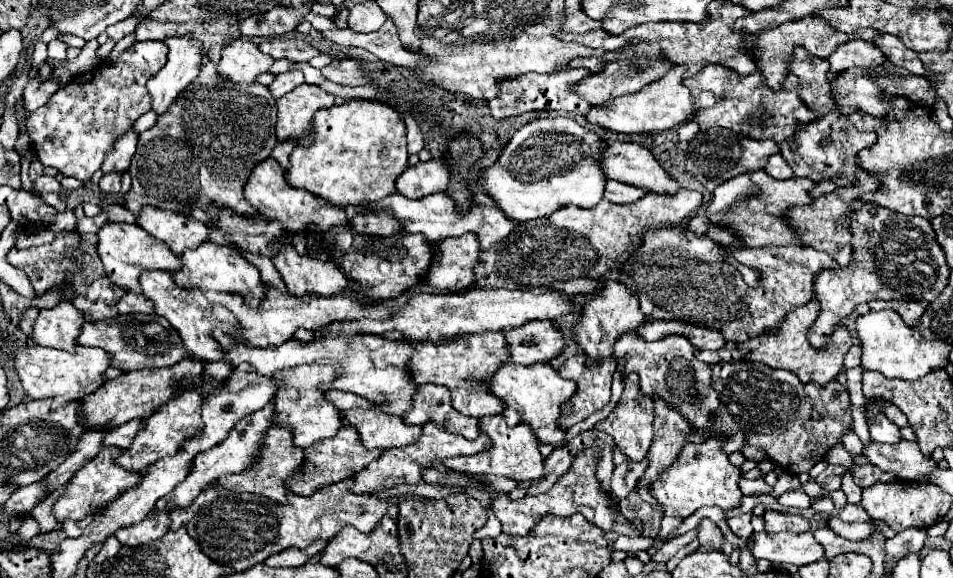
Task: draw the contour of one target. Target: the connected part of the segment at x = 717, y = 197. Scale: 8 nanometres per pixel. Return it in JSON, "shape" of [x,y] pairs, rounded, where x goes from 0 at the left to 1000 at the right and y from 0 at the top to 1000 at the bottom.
{"shape":[[[774,303],[772,310],[766,310],[758,320],[753,320],[747,334],[747,344],[743,351],[743,372],[747,369],[758,369],[762,365],[762,358],[766,358],[766,351],[781,344],[783,337],[789,337],[793,330],[793,324],[787,317],[787,303]]]}

